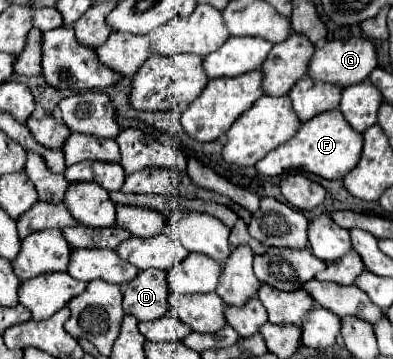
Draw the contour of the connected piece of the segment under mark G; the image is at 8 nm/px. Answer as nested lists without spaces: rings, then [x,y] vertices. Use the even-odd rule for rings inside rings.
[[[367,38],[331,40],[319,46],[309,62],[307,76],[343,88],[363,82],[377,66],[375,46]]]

